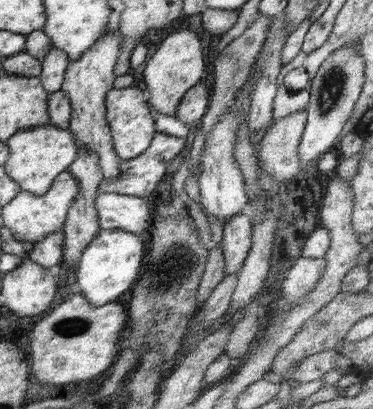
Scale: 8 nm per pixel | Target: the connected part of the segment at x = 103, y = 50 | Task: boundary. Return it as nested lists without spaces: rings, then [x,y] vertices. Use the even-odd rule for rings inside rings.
[[[102,34],[76,61],[70,61],[61,85],[61,90],[72,106],[68,130],[74,134],[78,149],[84,146],[98,154],[104,180],[118,177],[121,162],[114,151],[111,129],[106,119],[106,95],[114,87],[112,83],[117,77],[114,68],[121,50],[120,44],[119,34]]]

